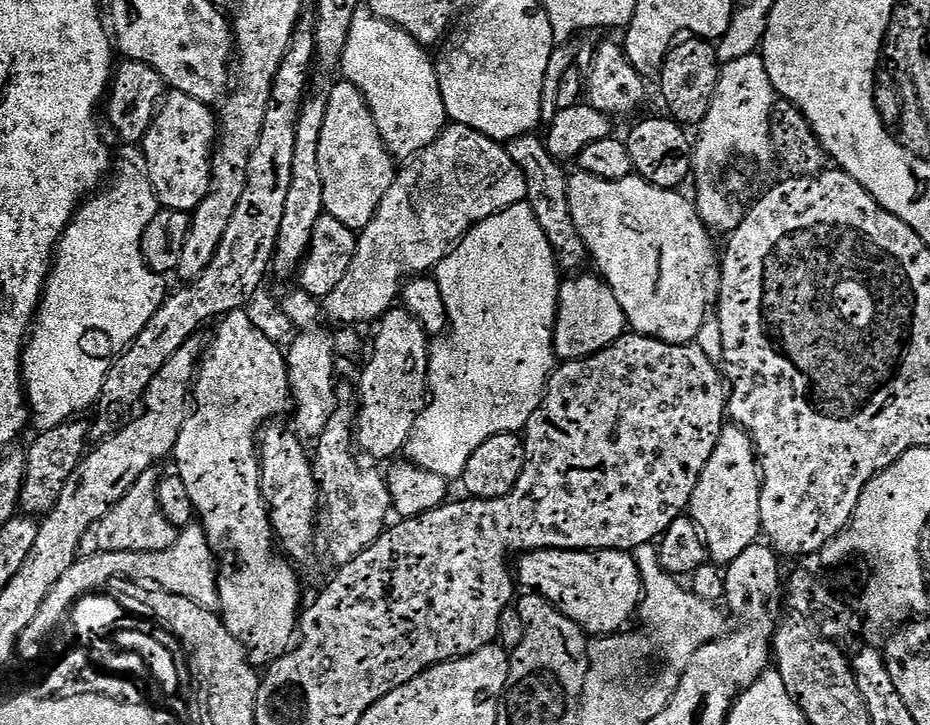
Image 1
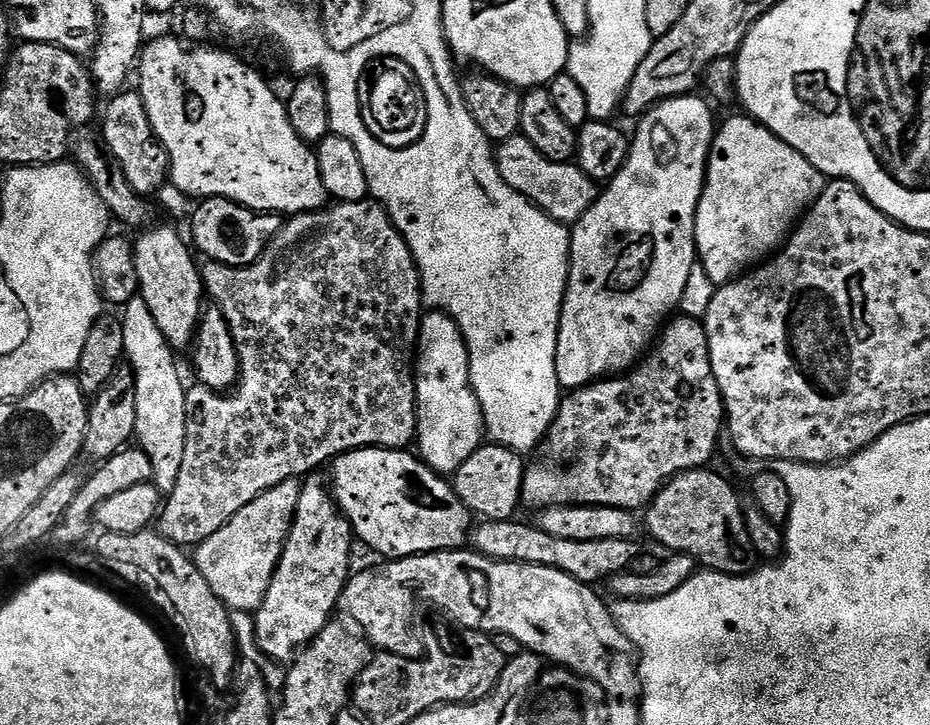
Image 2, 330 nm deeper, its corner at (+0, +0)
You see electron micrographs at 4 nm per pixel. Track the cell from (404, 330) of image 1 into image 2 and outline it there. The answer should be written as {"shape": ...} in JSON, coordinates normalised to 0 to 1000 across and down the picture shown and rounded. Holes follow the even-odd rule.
{"shape":[[[335,654],[323,668],[320,698],[301,766],[299,781],[292,793],[286,822],[280,839],[275,840],[273,854],[275,858],[275,884],[281,901],[289,912],[313,912],[324,897],[334,888],[338,879],[355,858],[356,847],[367,832],[370,821],[370,808],[374,803],[376,782],[374,783],[374,766],[381,752],[378,724],[367,709],[357,687],[354,669],[344,658]]]}

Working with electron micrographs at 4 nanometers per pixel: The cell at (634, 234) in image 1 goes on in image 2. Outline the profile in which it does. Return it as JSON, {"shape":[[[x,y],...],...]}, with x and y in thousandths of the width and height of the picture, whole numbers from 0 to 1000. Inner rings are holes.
{"shape":[[[561,186],[541,194],[532,206],[533,228],[540,240],[540,246],[557,268],[561,268],[576,286],[601,303],[608,312],[618,310],[624,303],[630,290],[641,277],[643,269],[642,255],[624,233],[618,225],[601,226],[591,223],[570,196]]]}

